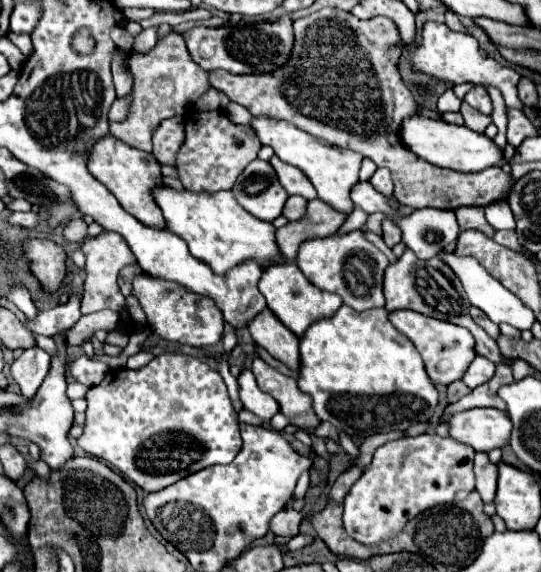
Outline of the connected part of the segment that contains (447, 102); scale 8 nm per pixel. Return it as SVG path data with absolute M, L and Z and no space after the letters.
M446 90L440 98L438 98L438 112L458 112L462 102L456 98L456 94L452 94L452 90Z

